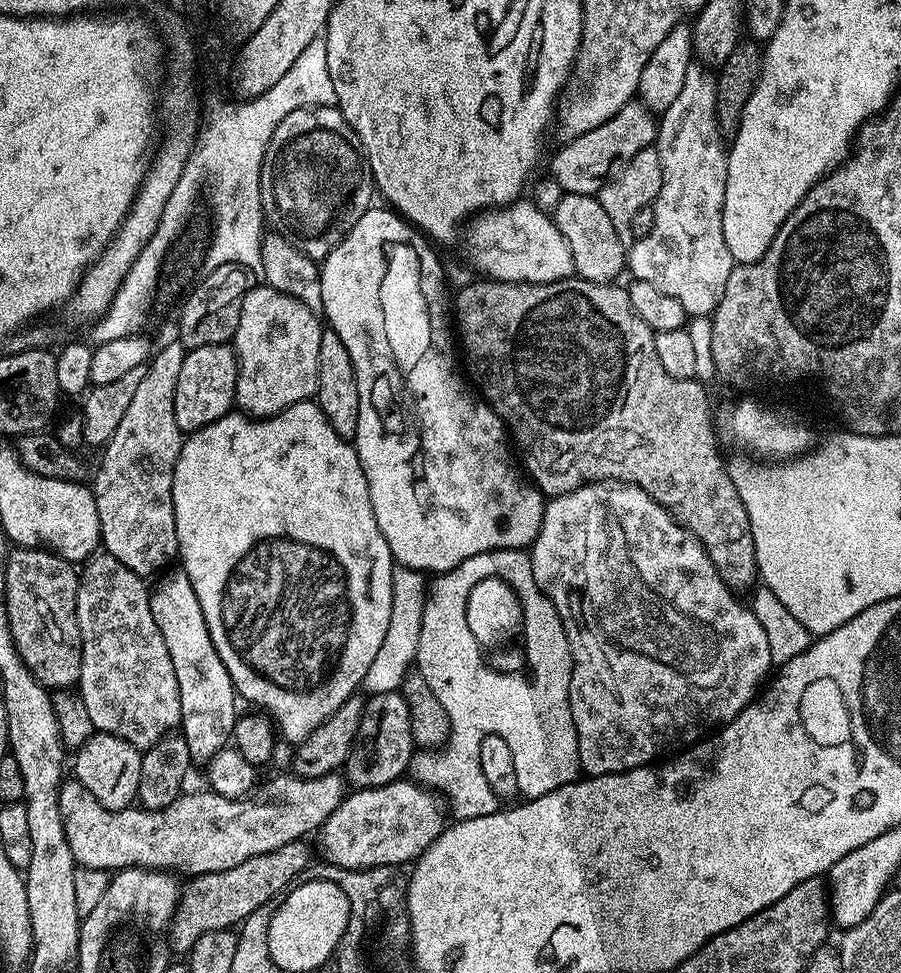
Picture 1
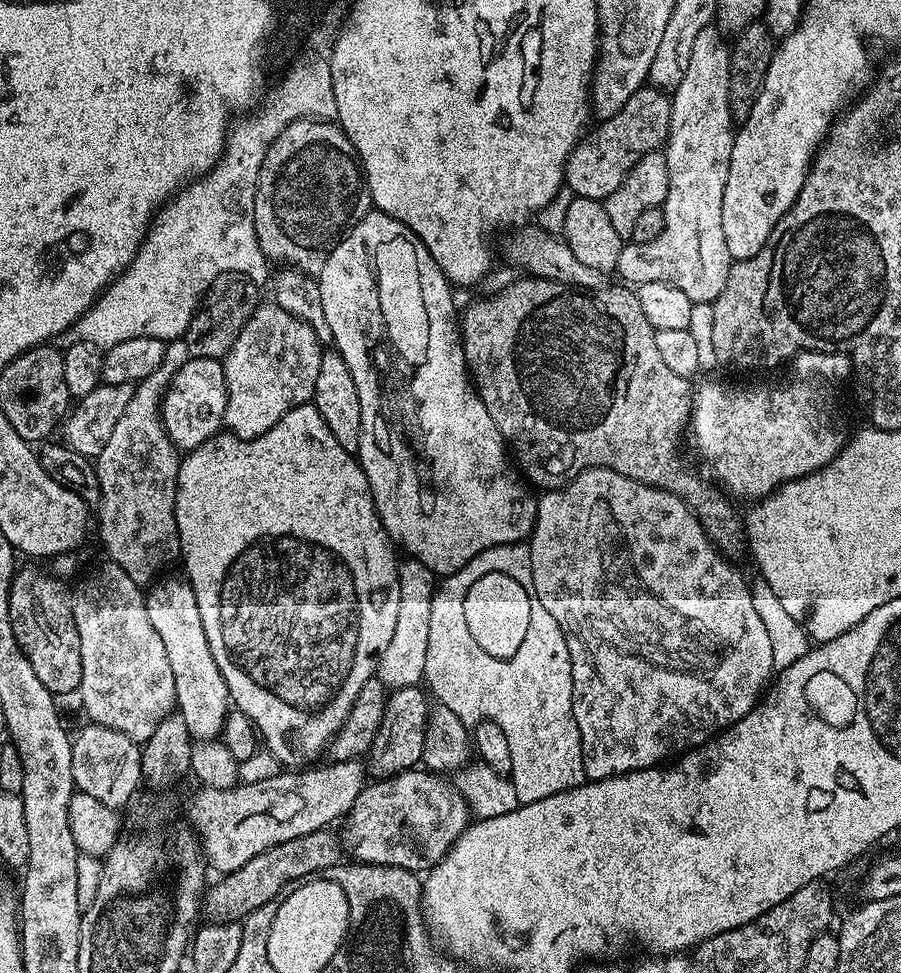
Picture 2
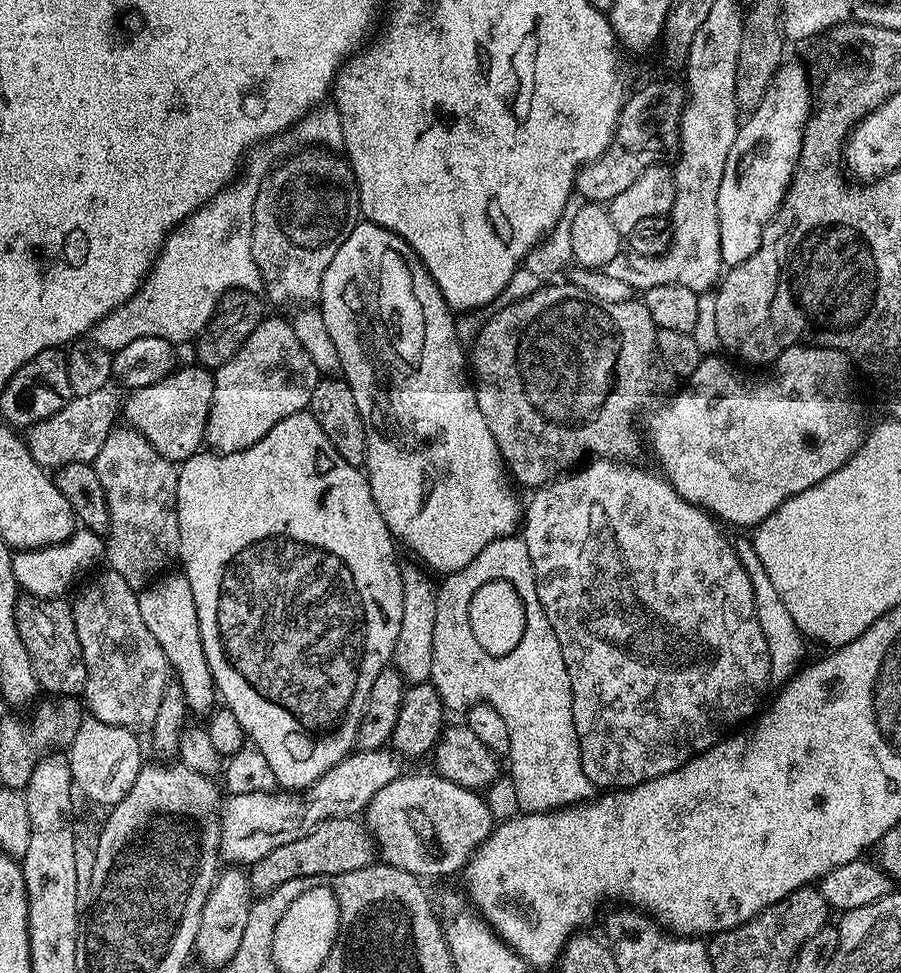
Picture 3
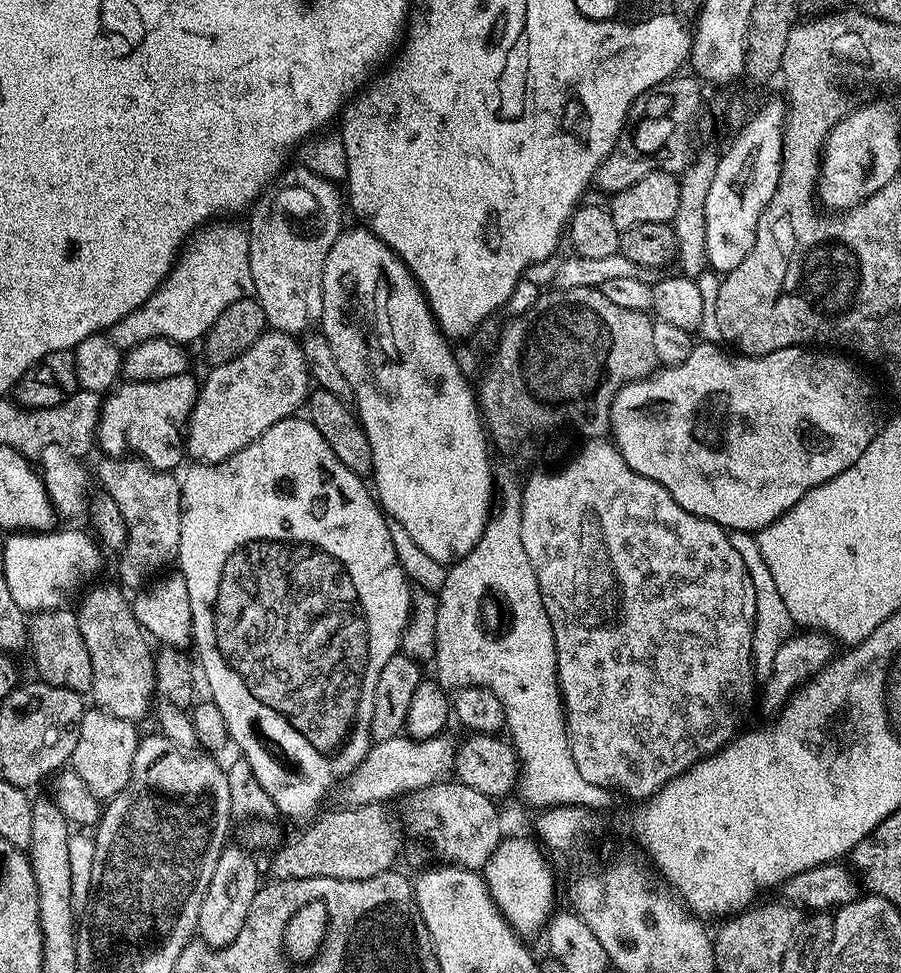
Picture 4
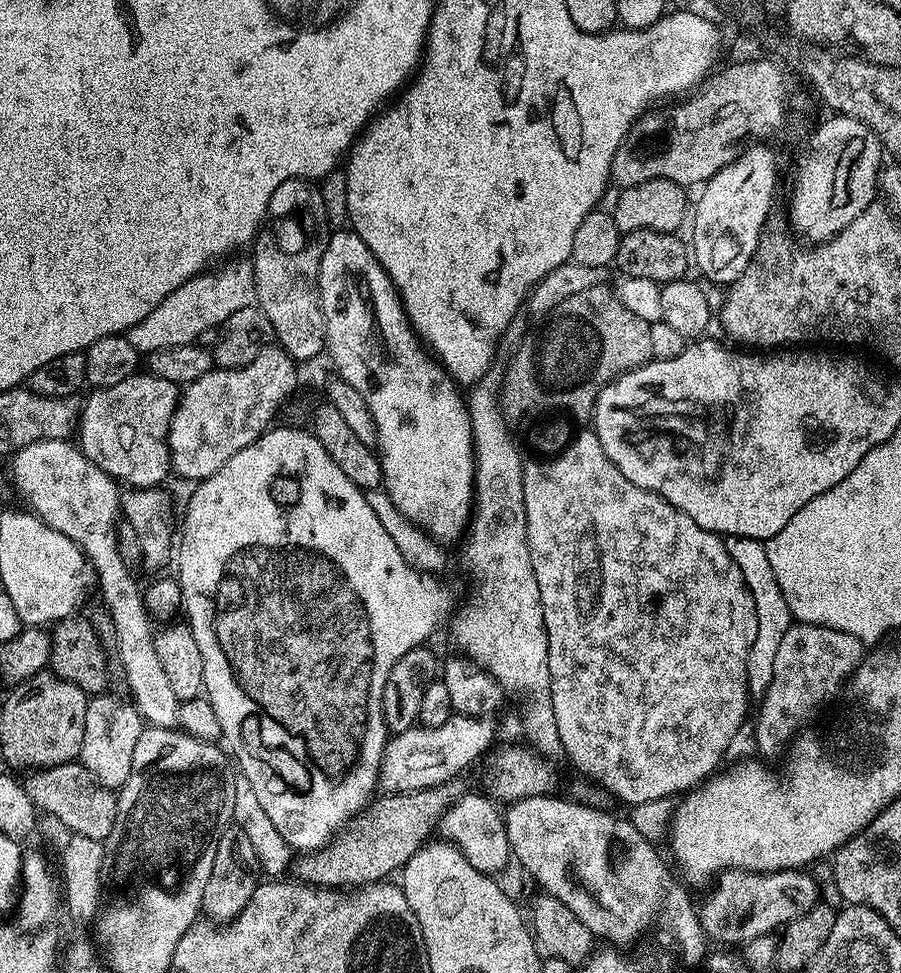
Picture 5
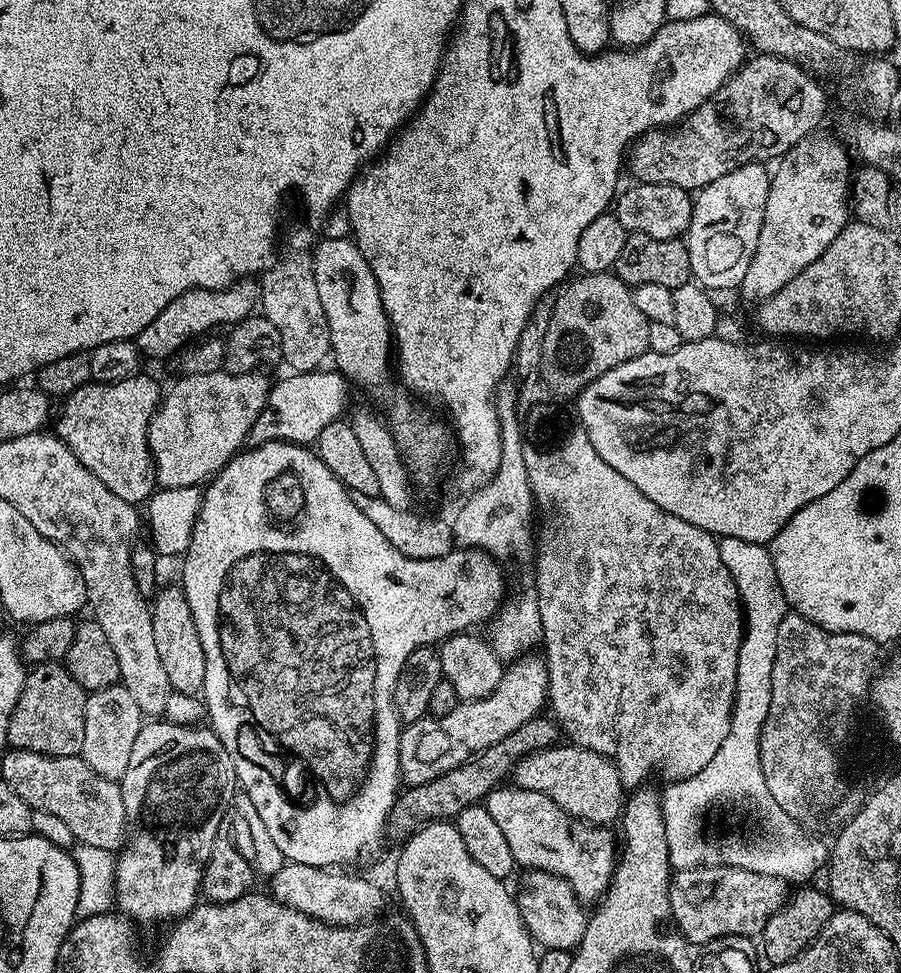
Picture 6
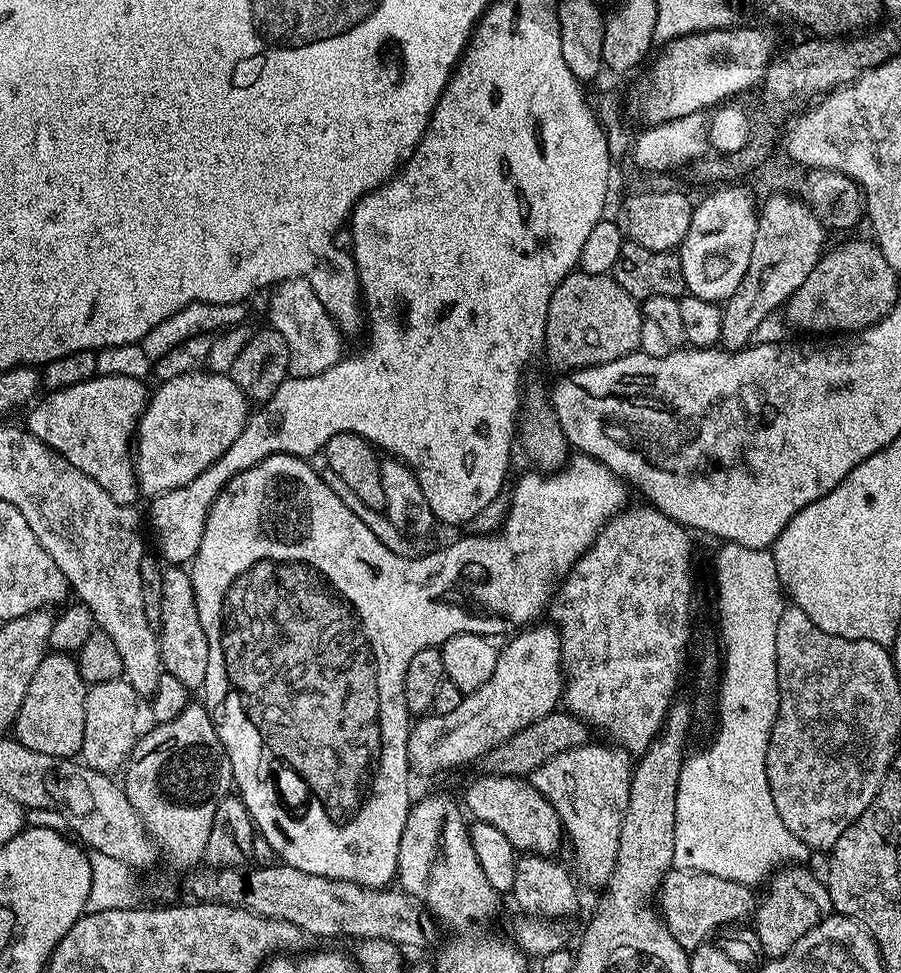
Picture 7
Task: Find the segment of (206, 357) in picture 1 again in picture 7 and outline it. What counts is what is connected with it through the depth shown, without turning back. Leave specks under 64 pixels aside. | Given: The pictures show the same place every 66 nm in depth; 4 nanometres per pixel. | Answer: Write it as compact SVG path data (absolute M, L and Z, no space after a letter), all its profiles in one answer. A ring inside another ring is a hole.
M97 374L92 380L78 382L78 386L66 386L49 391L45 400L37 399L27 409L27 412L29 411L27 432L34 438L40 439L46 447L52 448L71 467L76 467L94 482L98 482L115 502L135 505L141 499L141 494L140 483L136 480L134 437L136 428L140 425L140 415L148 404L150 395L148 386L145 381L138 378L118 378Z

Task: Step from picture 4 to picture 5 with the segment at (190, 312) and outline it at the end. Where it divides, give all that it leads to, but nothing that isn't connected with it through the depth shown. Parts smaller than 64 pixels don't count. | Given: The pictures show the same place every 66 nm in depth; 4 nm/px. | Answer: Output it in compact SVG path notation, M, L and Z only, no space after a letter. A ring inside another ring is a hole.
M240 258L229 259L211 274L197 274L178 286L178 290L170 293L158 307L146 314L142 322L138 322L127 332L130 346L134 346L134 350L141 354L151 354L163 348L195 344L201 339L203 332L211 333L219 329L226 318L230 318L230 314L253 307L256 304L256 283L252 261L248 258L236 259Z

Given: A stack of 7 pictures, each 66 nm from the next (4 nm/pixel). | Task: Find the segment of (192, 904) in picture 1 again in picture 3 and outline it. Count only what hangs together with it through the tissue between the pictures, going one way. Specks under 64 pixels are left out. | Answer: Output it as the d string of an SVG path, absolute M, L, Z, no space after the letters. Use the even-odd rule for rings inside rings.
M329 816L318 822L304 836L278 846L266 858L256 861L250 868L253 893L263 894L282 886L282 882L294 882L294 878L317 878L316 876L341 876L350 870L362 870L374 860L374 839L359 819L350 816Z

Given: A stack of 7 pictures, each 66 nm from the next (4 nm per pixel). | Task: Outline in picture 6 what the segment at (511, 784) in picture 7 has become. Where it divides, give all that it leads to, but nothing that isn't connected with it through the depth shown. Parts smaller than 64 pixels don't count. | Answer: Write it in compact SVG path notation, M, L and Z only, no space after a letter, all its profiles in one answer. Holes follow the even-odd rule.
M501 786L495 788L490 795L482 801L484 809L494 818L494 822L502 829L502 835L510 845L510 854L514 854L514 862L521 869L546 870L558 878L562 878L572 887L577 899L581 902L589 902L595 898L603 897L608 891L608 885L612 883L612 874L616 871L618 859L618 840L608 833L604 826L589 824L564 812L562 806L558 806L546 794L538 790L526 790L515 786Z

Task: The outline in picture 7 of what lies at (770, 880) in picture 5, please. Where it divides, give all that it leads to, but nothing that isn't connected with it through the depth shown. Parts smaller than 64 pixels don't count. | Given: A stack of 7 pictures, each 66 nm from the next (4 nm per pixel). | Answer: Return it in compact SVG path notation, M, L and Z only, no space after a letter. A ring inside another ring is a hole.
M673 868L664 876L658 889L658 915L674 934L674 942L686 949L697 948L721 930L739 925L756 911L758 896L749 885L730 882L730 878L714 878L714 874Z

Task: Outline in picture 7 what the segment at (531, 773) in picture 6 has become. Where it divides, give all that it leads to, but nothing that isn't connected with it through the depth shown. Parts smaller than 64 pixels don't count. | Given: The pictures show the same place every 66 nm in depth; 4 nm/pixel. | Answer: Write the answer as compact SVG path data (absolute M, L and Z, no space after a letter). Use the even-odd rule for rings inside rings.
M589 742L574 750L566 750L566 754L558 754L558 758L550 758L550 762L538 766L538 770L534 770L530 777L533 786L548 799L550 806L554 806L554 810L560 815L567 839L569 841L572 839L572 848L576 851L574 872L579 883L589 884L597 890L607 885L616 866L618 842L622 834L622 818L626 814L626 806L630 798L630 782L634 767L633 757L623 748L604 744Z

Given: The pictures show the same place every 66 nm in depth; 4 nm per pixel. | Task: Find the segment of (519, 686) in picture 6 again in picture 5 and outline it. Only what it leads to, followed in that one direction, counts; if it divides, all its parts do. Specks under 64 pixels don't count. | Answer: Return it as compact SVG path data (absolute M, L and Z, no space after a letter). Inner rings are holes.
M454 714L446 722L442 722L442 726L417 726L395 733L384 747L379 787L385 793L417 792L457 779L464 774L460 772L466 771L488 747L493 747L492 739L496 736L496 728L492 723L486 716Z

